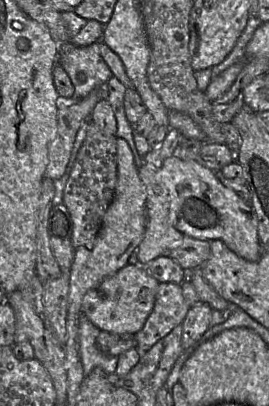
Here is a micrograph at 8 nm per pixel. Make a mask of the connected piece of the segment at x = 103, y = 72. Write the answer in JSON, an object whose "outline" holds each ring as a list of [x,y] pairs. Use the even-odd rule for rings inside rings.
{"outline":[[[99,41],[84,47],[71,42],[60,44],[58,62],[74,86],[73,96],[67,99],[80,100],[96,87],[107,83],[113,76],[111,69],[99,54]],[[79,73],[86,75],[84,82],[79,81]]]}

